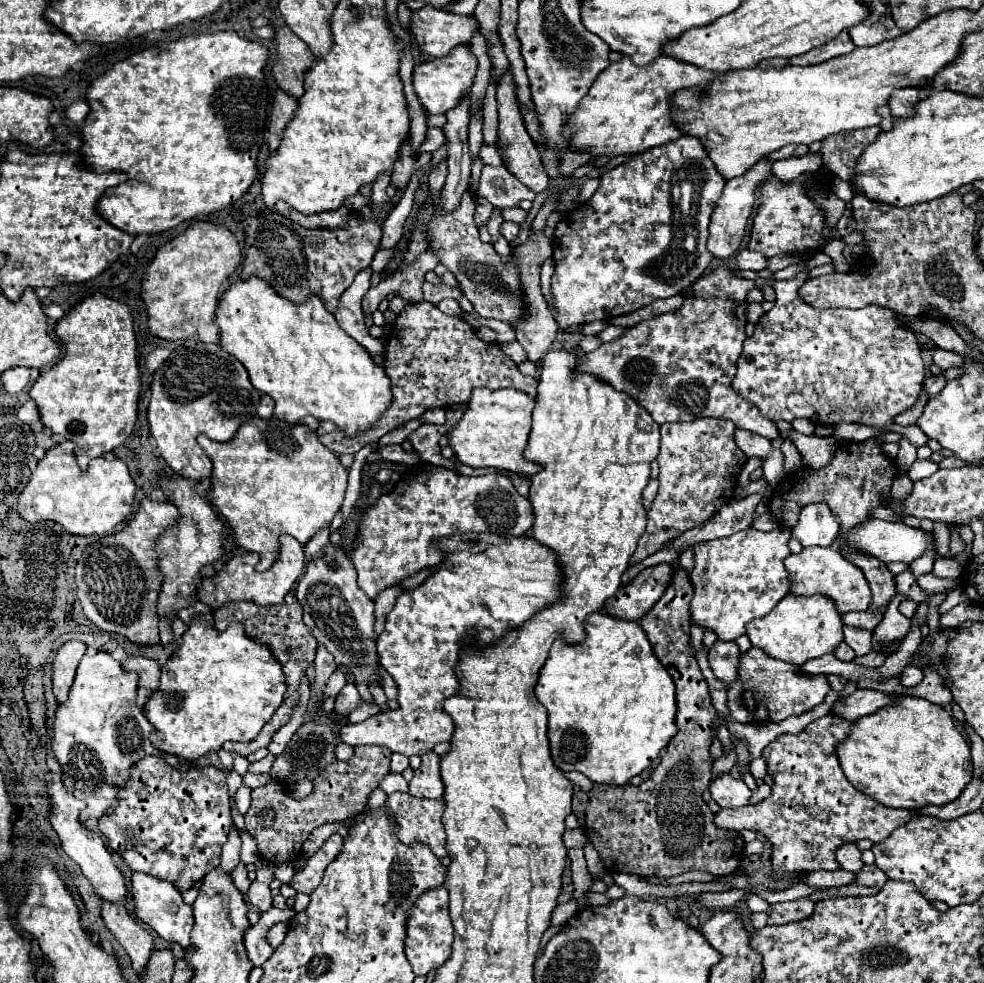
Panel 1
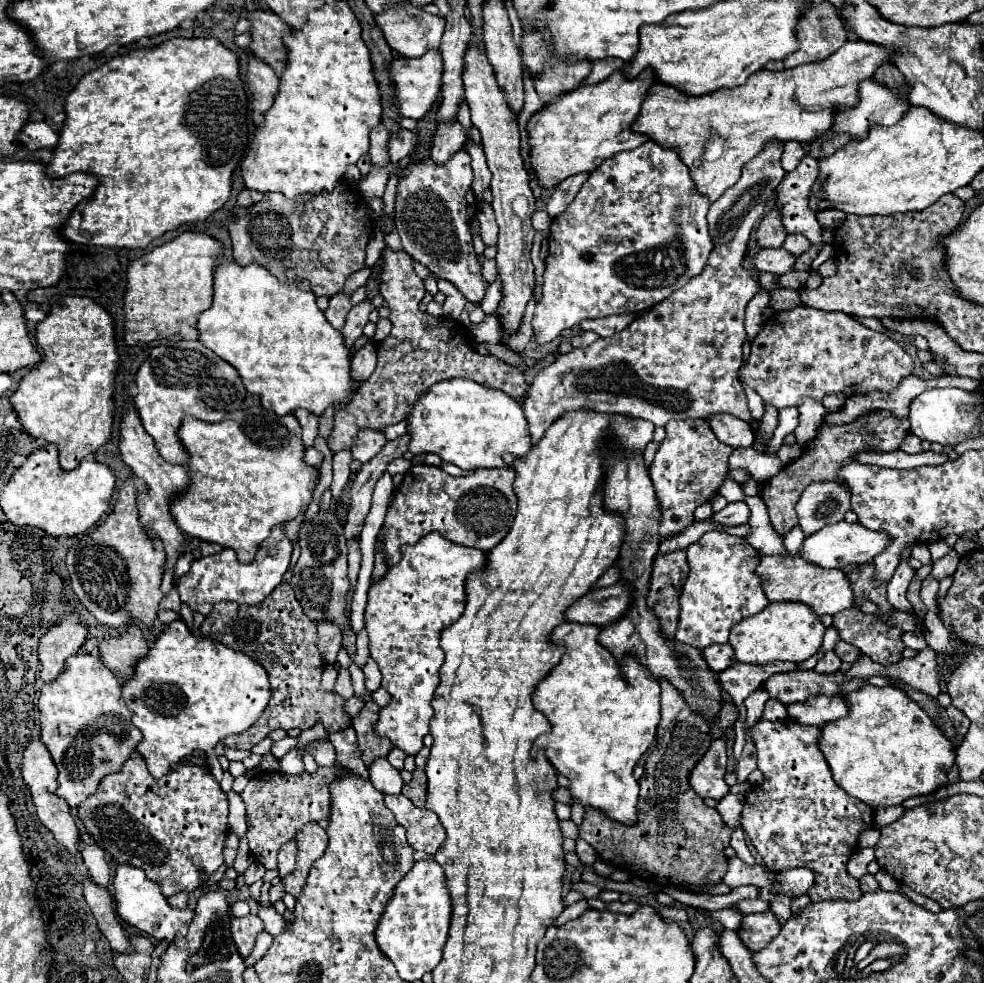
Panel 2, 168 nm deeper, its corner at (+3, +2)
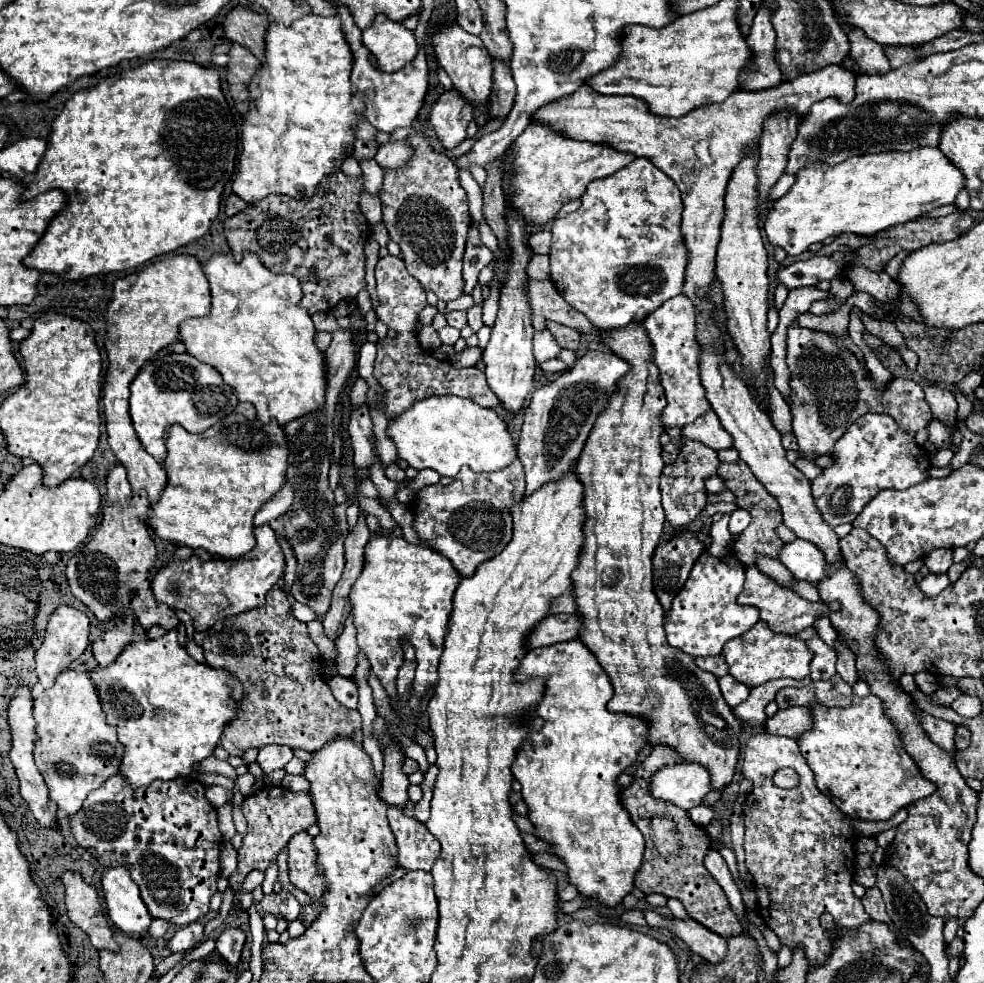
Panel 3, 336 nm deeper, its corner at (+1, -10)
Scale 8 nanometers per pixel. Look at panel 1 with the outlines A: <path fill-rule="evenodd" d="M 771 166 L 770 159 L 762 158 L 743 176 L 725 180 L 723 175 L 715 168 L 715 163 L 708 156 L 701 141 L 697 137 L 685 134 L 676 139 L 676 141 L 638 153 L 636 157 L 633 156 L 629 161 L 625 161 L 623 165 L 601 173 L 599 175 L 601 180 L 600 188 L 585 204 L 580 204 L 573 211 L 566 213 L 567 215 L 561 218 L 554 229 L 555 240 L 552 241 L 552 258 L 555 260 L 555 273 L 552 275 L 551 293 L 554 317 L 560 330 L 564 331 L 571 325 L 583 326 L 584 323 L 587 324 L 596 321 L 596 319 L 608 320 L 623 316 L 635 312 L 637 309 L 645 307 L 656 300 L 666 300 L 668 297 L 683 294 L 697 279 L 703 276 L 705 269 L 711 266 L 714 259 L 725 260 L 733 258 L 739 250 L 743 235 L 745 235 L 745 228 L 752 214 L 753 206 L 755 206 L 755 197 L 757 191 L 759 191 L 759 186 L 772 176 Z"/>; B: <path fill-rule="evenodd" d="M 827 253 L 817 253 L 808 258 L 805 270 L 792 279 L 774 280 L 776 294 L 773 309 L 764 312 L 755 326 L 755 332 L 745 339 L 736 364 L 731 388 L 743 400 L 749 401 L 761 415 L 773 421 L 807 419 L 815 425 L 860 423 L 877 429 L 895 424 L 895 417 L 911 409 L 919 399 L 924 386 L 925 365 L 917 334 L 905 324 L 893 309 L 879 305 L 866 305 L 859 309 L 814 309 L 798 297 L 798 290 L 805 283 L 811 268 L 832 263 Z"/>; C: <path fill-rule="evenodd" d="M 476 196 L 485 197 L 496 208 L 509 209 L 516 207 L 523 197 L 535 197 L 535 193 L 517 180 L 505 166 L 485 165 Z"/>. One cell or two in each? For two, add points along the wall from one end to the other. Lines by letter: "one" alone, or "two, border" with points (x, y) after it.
A: two, border (726, 180), (707, 226), (705, 245), (714, 258)
B: one
C: one

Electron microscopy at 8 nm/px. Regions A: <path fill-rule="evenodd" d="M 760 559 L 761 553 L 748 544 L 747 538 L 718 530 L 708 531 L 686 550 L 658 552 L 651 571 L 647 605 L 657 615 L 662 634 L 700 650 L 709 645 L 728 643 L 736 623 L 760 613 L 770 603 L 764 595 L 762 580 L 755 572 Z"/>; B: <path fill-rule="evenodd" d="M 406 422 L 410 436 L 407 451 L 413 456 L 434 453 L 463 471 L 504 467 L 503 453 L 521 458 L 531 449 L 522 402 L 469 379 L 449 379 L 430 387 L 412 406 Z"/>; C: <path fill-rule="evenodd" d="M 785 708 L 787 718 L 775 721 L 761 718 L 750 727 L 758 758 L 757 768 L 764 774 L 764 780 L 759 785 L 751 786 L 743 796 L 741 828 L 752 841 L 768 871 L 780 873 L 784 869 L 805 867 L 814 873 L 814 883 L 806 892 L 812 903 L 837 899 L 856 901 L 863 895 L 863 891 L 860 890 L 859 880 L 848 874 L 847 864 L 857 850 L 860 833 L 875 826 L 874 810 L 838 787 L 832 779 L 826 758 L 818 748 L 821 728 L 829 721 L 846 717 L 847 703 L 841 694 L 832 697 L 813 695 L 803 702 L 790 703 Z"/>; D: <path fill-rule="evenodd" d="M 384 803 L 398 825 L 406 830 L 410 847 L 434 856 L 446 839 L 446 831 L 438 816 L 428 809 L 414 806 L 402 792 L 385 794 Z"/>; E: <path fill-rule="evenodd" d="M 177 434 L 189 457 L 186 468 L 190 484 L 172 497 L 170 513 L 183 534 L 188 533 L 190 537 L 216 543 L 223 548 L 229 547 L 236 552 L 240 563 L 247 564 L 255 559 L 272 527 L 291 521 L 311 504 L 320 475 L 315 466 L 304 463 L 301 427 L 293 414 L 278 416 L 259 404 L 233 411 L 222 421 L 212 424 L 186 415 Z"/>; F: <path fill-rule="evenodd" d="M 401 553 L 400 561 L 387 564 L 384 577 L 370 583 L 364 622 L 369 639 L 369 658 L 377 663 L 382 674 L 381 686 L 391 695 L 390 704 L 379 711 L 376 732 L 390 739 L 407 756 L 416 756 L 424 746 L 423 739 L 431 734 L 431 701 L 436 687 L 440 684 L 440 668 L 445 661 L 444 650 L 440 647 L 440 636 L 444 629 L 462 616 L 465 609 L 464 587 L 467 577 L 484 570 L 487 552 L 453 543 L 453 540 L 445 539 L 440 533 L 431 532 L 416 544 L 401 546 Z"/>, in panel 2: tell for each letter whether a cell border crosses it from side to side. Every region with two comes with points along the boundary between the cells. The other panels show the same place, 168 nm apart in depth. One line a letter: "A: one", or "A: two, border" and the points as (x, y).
A: two, border (686, 550), (688, 569), (678, 595), (679, 609), (675, 637)
B: one
C: two, border (787, 718), (789, 717), (802, 724), (821, 727)
D: one
E: one
F: one

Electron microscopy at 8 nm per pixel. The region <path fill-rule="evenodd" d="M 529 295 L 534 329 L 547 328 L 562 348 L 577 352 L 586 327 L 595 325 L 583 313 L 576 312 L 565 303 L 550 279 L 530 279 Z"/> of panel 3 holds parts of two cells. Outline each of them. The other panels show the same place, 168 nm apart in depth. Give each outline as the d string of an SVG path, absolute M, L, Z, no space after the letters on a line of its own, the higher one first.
M530 279L529 295L535 330L546 328L549 321L571 327L582 335L586 334L586 327L595 327L583 313L576 312L565 303L550 279Z
M549 321L546 324L546 328L553 332L554 337L556 337L562 348L577 352L582 338L582 334L579 331L553 321Z

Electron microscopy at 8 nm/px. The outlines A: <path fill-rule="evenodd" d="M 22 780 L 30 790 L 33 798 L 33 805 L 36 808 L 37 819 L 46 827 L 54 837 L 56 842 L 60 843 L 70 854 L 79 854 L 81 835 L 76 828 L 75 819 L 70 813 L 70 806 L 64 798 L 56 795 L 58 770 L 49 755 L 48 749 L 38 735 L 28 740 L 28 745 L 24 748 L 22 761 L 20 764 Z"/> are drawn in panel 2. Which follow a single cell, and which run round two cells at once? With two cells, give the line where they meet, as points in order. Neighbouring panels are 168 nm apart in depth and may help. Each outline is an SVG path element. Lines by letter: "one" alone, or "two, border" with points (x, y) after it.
A: one

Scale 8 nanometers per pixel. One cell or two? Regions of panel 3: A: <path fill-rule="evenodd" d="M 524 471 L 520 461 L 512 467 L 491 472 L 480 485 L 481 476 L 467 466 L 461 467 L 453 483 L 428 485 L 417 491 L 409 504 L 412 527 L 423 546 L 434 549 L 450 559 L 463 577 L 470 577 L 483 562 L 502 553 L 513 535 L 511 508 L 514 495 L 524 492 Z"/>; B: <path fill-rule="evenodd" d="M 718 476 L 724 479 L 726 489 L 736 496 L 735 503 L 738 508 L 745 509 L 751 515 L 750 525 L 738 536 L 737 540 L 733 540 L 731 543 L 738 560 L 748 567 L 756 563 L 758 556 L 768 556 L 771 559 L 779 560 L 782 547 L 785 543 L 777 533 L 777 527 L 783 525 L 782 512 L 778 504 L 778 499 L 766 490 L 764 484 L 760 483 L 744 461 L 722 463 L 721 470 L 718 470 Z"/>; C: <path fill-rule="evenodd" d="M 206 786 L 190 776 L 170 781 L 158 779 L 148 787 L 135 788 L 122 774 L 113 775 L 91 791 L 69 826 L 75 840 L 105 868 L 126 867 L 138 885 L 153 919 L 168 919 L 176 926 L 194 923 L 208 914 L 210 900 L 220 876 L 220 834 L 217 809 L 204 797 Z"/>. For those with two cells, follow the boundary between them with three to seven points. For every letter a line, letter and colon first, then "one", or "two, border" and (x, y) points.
A: one
B: one
C: one

